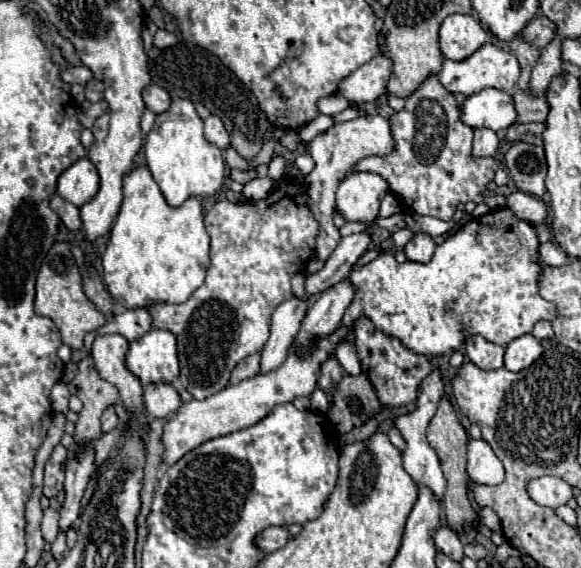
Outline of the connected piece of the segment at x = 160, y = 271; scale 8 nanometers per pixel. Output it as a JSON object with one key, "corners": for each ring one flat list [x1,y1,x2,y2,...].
{"corners":[[139,165,123,177,123,197,103,253,103,281,111,297,125,309,161,301,185,303,203,285,209,267,209,233,203,225,201,199,189,197,183,205,171,207,147,165]]}

